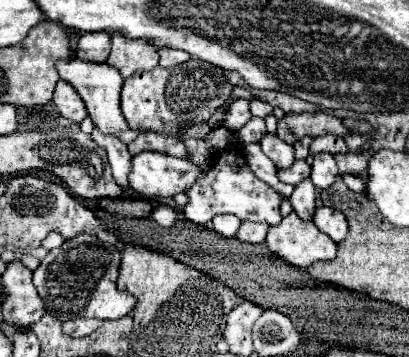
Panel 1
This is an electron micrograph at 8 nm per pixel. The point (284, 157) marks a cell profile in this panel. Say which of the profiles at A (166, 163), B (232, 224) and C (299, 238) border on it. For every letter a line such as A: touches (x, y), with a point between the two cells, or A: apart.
A: apart
B: apart
C: apart

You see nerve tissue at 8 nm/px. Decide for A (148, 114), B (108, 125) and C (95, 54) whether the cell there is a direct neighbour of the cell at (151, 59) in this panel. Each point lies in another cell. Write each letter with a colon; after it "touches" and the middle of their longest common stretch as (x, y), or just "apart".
A: touches (141, 69)
B: touches (116, 70)
C: touches (110, 47)

